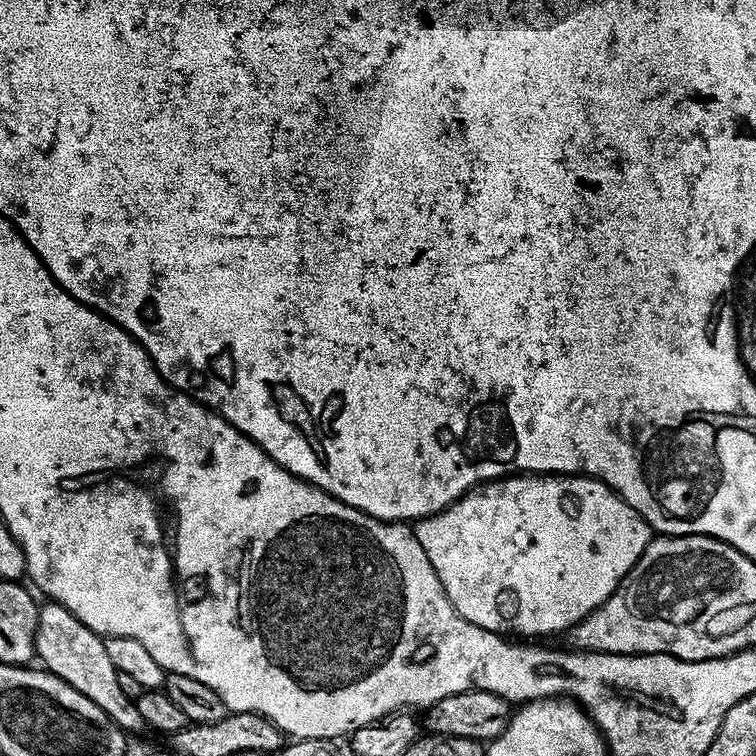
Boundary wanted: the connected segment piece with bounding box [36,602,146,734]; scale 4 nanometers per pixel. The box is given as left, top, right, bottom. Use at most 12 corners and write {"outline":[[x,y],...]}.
{"outline":[[66,606],[41,607],[36,656],[125,733],[145,731],[104,640]]}

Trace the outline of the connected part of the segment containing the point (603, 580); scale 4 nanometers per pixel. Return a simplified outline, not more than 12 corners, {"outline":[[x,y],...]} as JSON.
{"outline":[[513,474],[414,531],[454,610],[567,633],[654,533],[602,480]]}

